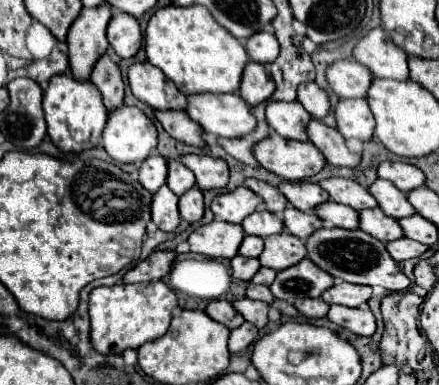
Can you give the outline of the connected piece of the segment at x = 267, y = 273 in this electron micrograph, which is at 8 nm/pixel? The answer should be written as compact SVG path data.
M260 268L260 270L256 272L256 276L254 276L250 282L252 282L252 284L264 284L264 286L270 286L270 284L274 282L274 278L276 278L276 272L274 272L274 270Z

